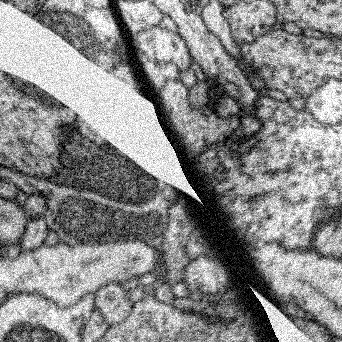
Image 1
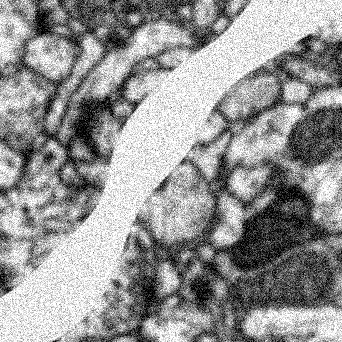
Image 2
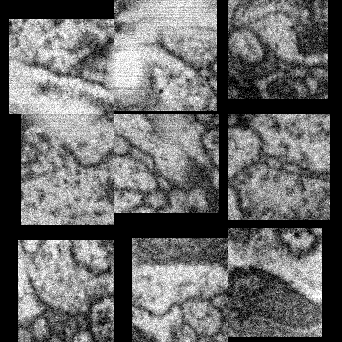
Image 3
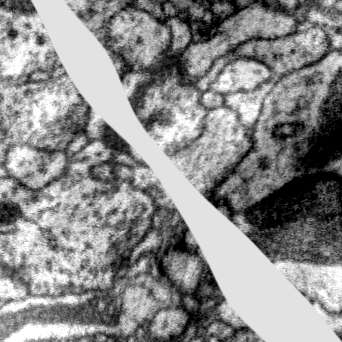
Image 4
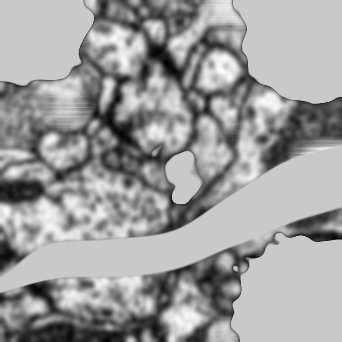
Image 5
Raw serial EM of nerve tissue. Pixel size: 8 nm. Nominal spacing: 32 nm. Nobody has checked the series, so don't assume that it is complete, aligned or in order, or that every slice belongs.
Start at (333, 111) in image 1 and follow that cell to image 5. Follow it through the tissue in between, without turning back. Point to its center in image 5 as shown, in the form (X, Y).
(62, 152)

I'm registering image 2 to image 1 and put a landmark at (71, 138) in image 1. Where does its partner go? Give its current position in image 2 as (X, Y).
(299, 187)

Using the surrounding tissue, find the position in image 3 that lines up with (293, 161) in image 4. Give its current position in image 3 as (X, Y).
(287, 267)

